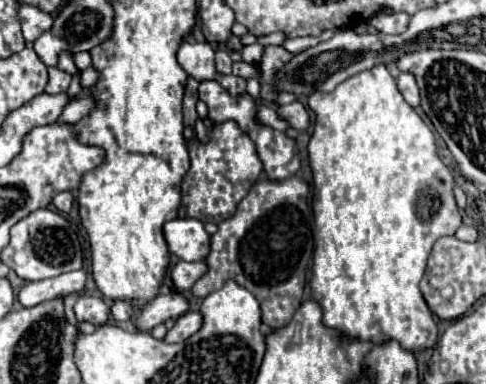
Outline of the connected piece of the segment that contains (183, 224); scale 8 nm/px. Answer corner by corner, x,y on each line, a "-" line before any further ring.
174,218
164,224
164,238
172,254
180,260
204,260
210,252
210,236
204,224
194,218

